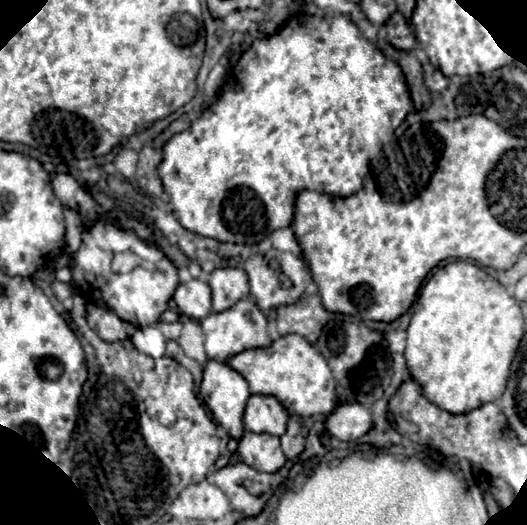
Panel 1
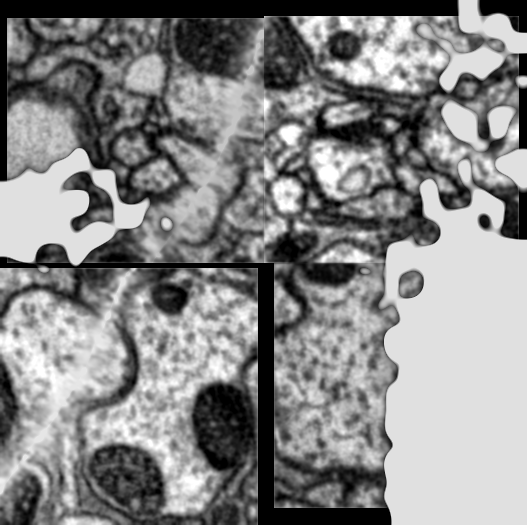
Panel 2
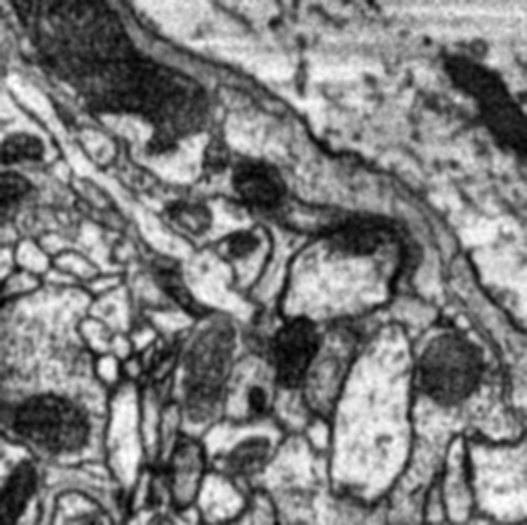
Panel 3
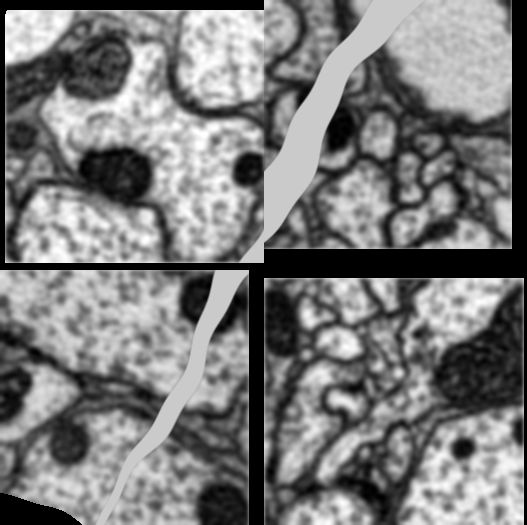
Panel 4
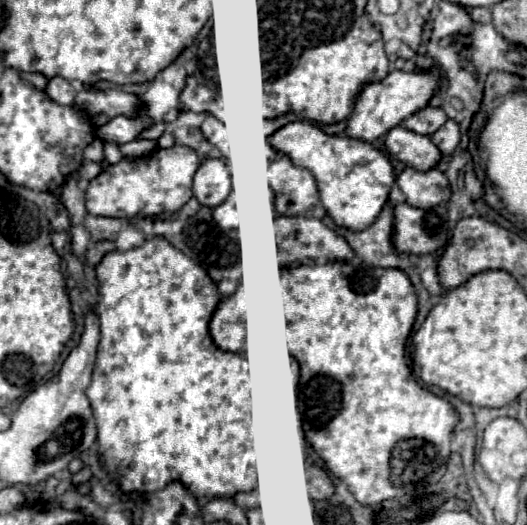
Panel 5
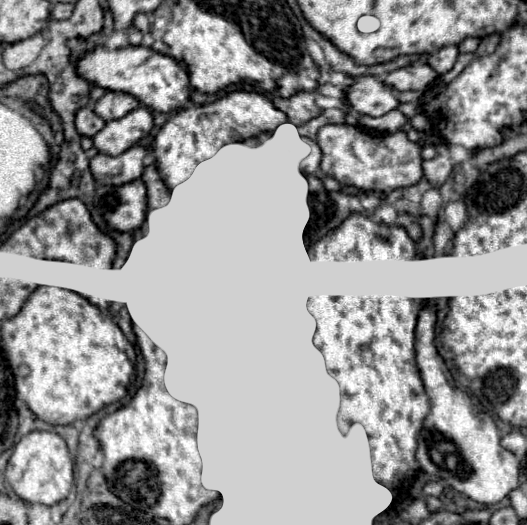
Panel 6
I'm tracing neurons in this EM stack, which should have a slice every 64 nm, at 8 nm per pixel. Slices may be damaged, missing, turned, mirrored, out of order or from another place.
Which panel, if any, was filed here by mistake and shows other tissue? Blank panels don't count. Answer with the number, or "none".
3

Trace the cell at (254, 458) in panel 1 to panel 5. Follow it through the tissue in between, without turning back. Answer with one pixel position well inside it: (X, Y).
(427, 121)

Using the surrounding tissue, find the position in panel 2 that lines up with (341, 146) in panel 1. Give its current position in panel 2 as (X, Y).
(300, 376)

